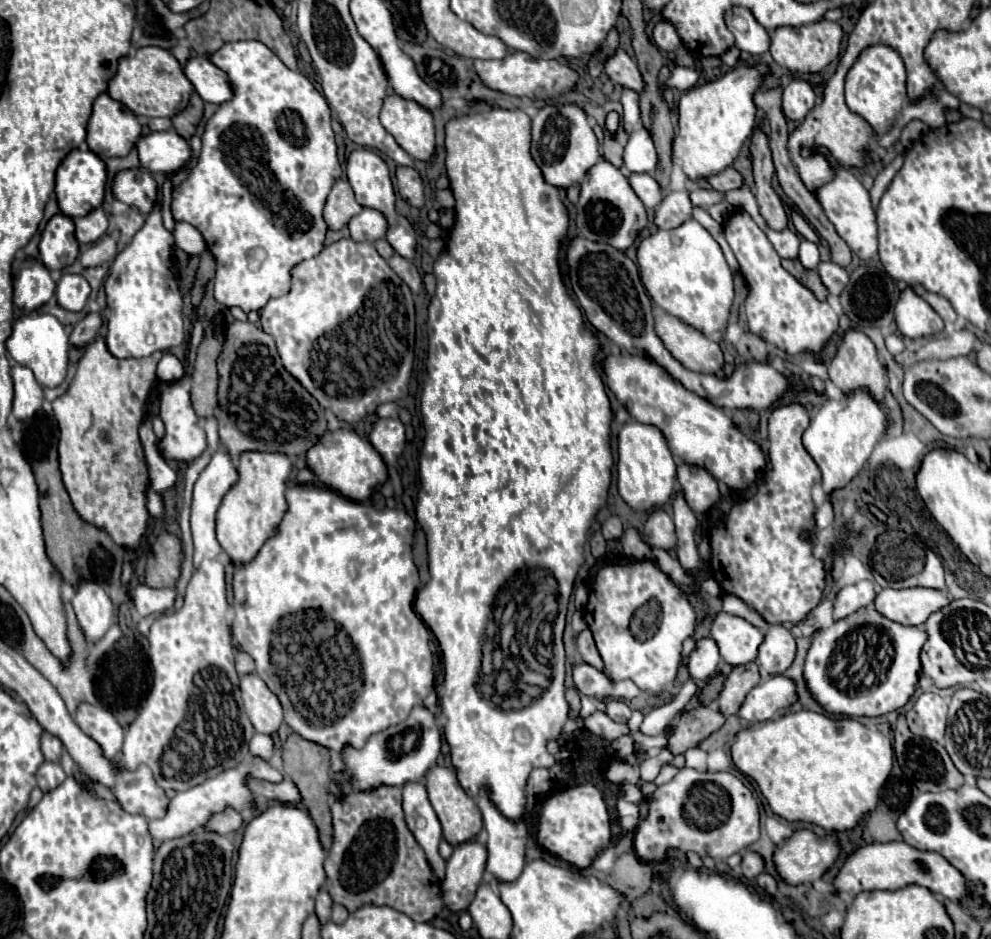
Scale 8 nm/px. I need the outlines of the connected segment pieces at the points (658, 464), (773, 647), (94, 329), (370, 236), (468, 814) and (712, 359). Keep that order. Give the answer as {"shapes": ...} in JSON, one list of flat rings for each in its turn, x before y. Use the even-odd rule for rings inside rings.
{"shapes":[[[633,419,627,421,617,435,617,455,617,489,631,509,649,511,649,507,665,505,669,501,677,479,677,467,665,437,657,427,649,427]],[[771,625,759,645,757,659,769,675,783,673,795,659,795,637,783,625]],[[103,311,89,313,81,323,77,323,73,327,73,331,69,336,71,337,70,343,78,347,91,343,97,337,101,325,103,325]],[[363,209,359,215,355,215,349,221,349,231,353,241,369,241,375,243,377,239,383,239,387,233,387,221,385,217,375,209]],[[435,765,429,771,429,775,425,777,425,787,427,787,427,793,429,793,429,801,431,801,437,817,439,817,439,823,443,827,443,837,451,847,459,847,459,845,475,839,481,833,483,821,481,821,481,813,475,805,475,799,465,795,463,787,457,783,457,777,455,777,453,769]],[[673,315,655,317,655,333,665,349,689,371,717,373,723,367,721,347]]]}

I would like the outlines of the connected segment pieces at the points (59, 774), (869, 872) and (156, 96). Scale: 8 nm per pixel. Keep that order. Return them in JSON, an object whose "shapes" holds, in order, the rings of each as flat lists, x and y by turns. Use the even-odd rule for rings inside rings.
{"shapes":[[[45,761,41,767,39,767,39,771,37,771,37,783,39,783,39,789,43,791,43,793,49,793,49,791,53,791,57,785,61,785,63,781,65,781,65,771,61,769,61,765,59,763,49,763,49,761]],[[891,841,891,843,869,843,865,847,855,849,839,869,839,873,833,879,833,889,837,893,841,891,853,891,853,895,863,891,897,891,905,885,923,885,931,889,933,893,939,893,951,901,965,901,965,897,971,897,971,891,965,887,963,875,947,863,945,857,933,853,933,851,919,851,905,841]],[[141,47,135,57,123,57,117,67,115,79,107,91,115,101,127,105,139,117,175,117,189,103,193,93,191,81,185,77,179,61,161,47]]]}

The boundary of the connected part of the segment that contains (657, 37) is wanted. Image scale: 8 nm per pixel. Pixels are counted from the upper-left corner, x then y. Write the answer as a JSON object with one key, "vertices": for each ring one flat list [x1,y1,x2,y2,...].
{"vertices":[[657,23,653,29,653,43,663,51,675,51,681,45,681,39,677,39,677,31,673,31,673,27,669,27,669,23]]}

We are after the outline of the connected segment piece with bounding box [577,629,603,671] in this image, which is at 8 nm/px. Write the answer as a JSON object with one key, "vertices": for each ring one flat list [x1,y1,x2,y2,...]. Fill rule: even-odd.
{"vertices":[[585,629,585,631,577,637,577,649,579,649,581,657,583,657,587,663,593,663,593,667,597,667,599,671,603,671,603,661,601,661,601,655,599,655,597,647,595,647,591,629]]}

